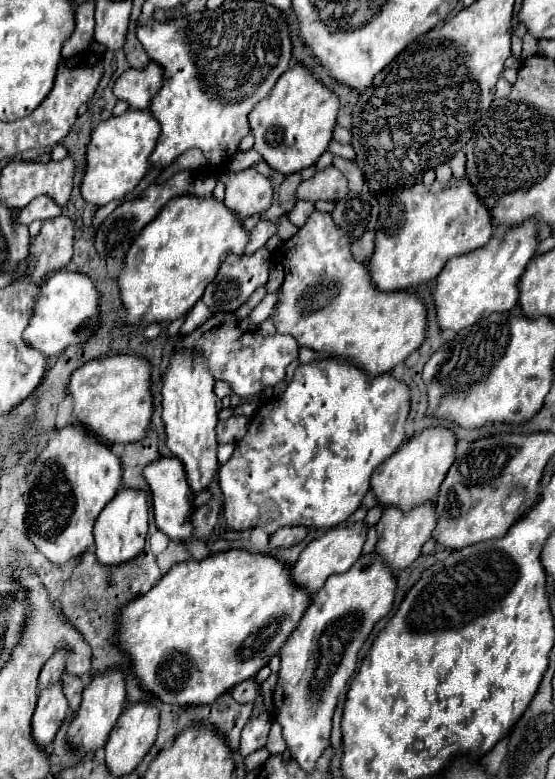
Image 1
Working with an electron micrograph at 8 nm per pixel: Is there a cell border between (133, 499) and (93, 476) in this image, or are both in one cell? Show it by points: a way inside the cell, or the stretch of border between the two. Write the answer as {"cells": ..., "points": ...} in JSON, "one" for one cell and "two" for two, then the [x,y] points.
{"cells":"two","points":[[93,548],[95,543],[93,528],[96,519],[102,512],[102,509],[112,501],[118,494],[119,488],[121,488]]}

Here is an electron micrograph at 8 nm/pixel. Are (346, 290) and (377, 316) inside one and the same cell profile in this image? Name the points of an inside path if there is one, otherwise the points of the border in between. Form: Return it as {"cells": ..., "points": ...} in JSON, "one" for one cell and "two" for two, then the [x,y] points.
{"cells":"one","points":[[360,309]]}

